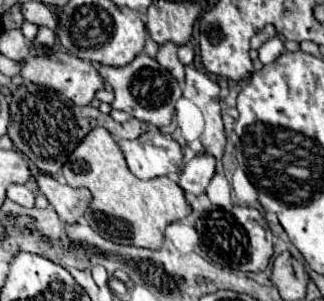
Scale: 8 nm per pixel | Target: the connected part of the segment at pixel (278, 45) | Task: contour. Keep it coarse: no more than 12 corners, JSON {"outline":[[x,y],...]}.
{"outline":[[273,37],[259,49],[261,63],[273,63],[287,53],[281,39]]}

